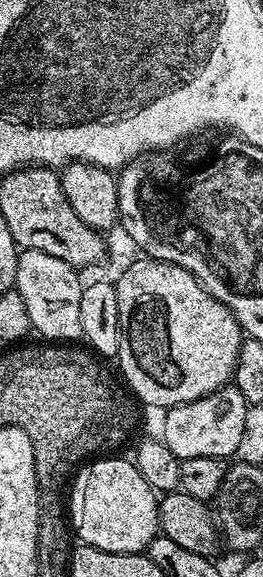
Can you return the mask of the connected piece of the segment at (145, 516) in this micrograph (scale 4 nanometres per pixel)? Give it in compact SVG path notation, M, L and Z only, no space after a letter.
M102 455L77 470L67 493L67 517L76 540L82 545L90 545L108 553L145 553L149 544L159 536L159 497L132 460L124 461L117 456L121 455Z

